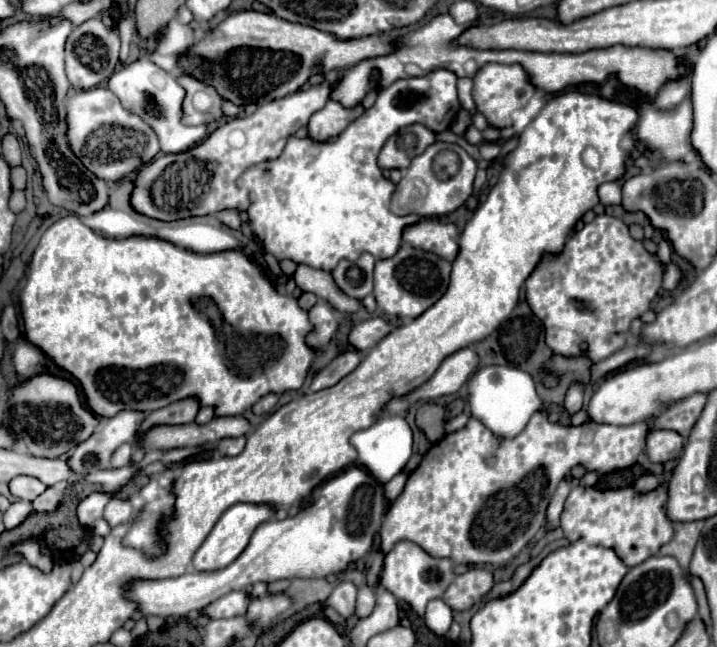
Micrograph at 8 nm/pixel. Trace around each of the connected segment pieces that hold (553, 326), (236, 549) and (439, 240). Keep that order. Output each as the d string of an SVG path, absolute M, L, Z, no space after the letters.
M597 215L579 233L569 237L559 255L543 255L533 275L525 281L525 295L533 313L543 321L545 341L555 353L573 357L581 353L581 345L587 345L587 355L597 363L625 347L631 321L649 309L653 297L661 289L661 279L663 269L657 255L651 255L635 241L621 219Z
M237 503L233 507L229 507L221 519L217 521L217 525L211 529L211 533L207 535L207 539L203 541L203 545L197 549L195 557L193 557L193 567L197 571L215 571L215 569L223 569L229 563L233 563L249 545L251 535L255 533L255 529L273 519L275 517L275 507L269 503Z
M421 219L417 225L411 225L403 233L403 241L425 249L431 253L437 253L439 257L445 257L447 261L455 261L459 253L459 231L453 223L443 223L439 219Z

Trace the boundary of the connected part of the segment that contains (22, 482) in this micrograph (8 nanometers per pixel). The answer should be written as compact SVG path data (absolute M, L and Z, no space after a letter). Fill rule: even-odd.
M19 475L19 477L11 479L9 489L11 489L11 493L13 493L15 497L19 497L19 499L27 499L27 501L33 501L35 497L39 497L39 495L47 489L47 485L41 483L37 477Z

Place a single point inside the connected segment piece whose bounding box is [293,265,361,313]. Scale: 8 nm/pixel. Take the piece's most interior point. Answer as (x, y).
(316, 281)

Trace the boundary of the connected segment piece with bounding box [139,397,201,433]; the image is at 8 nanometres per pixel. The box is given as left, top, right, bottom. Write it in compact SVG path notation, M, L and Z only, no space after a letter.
M187 397L185 401L175 401L173 405L167 405L165 409L157 409L145 417L145 421L139 427L139 433L145 433L153 425L181 425L181 423L193 423L199 411L197 397Z

